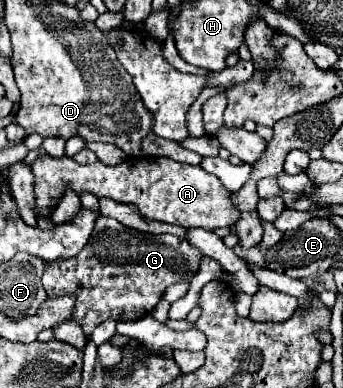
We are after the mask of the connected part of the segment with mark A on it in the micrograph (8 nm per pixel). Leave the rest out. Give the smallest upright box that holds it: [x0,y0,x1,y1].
[31,155,239,231]

